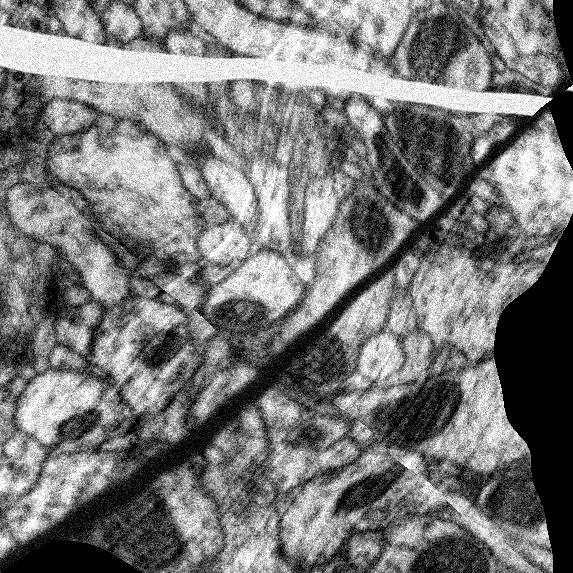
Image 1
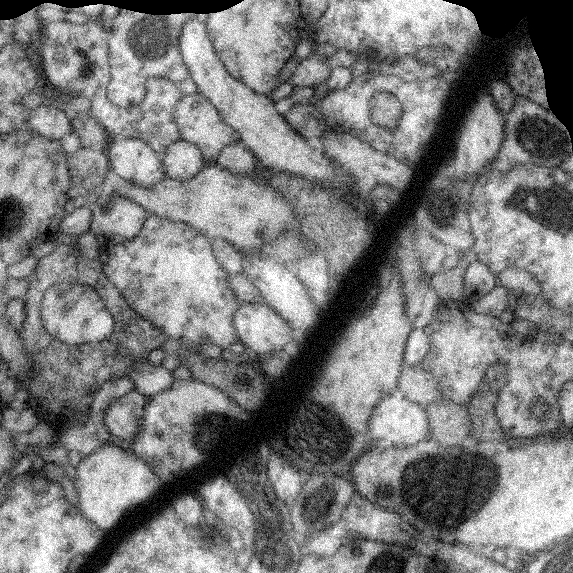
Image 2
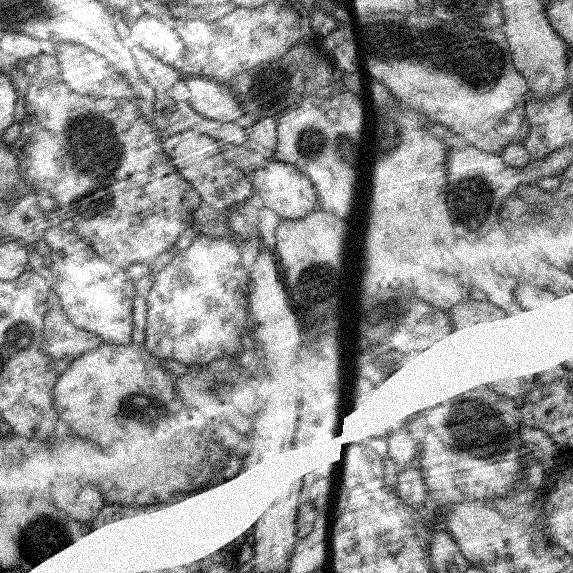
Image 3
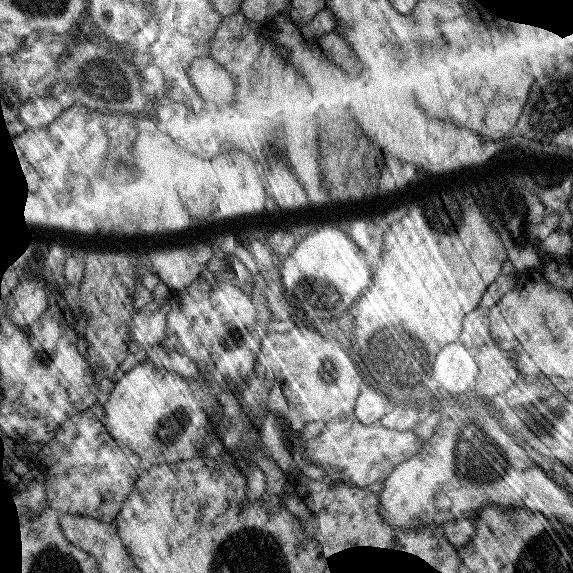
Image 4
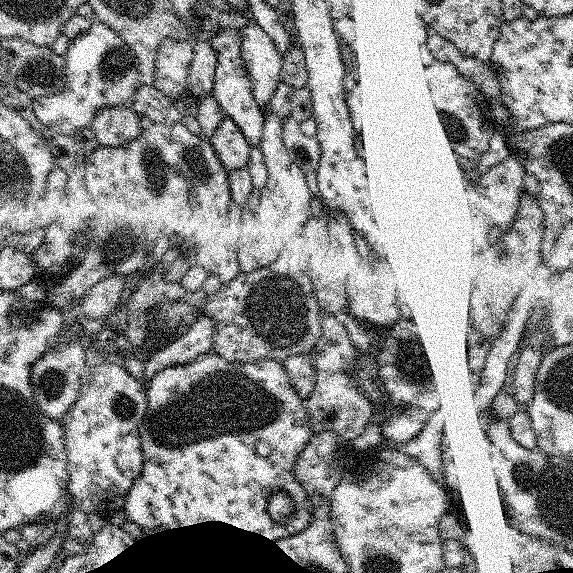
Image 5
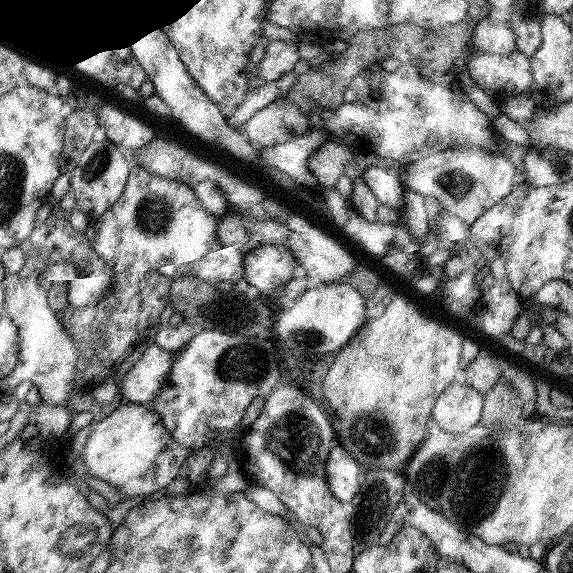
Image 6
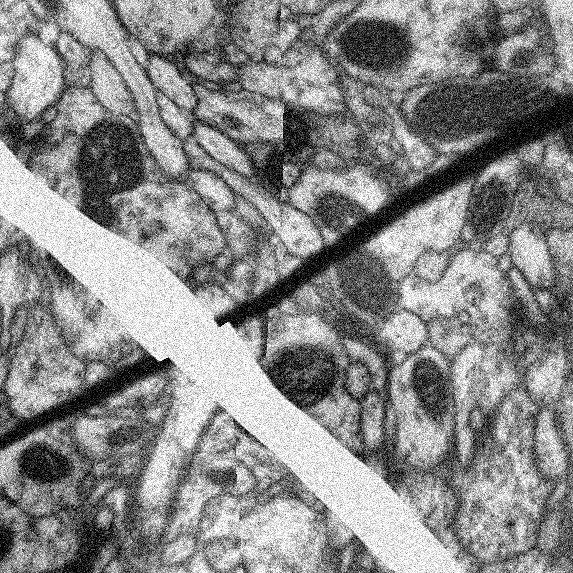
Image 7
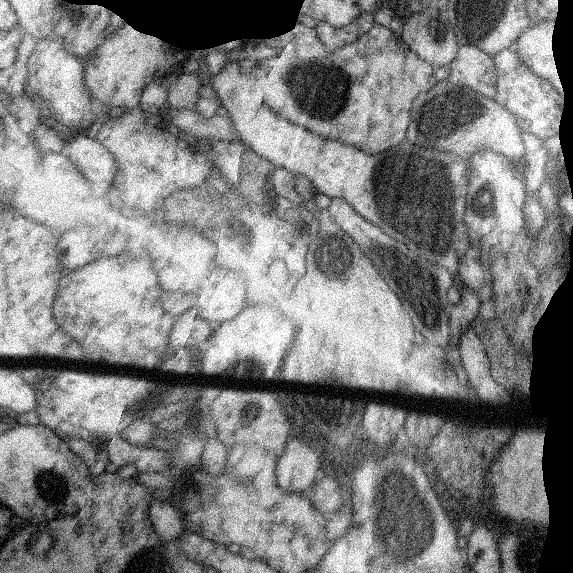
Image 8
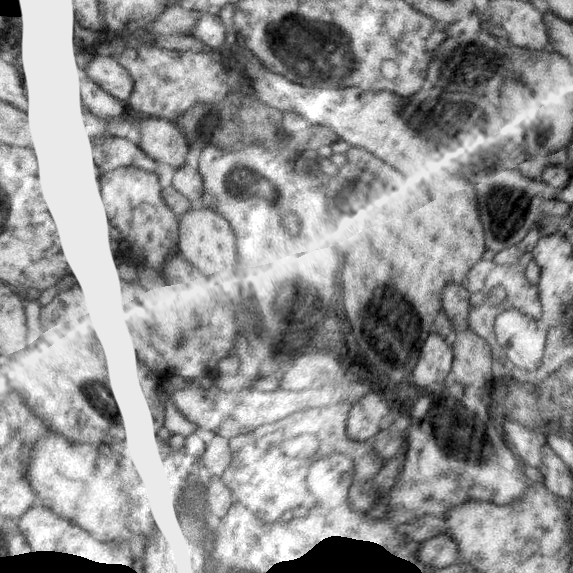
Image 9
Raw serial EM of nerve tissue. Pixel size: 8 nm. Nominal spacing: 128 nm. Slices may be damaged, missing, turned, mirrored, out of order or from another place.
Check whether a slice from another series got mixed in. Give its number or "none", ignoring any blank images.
5

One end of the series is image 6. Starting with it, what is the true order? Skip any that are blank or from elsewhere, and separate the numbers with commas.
6, 2, 1, 4, 8, 9, 3, 7

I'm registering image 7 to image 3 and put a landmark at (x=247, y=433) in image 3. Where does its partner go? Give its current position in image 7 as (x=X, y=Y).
(x=145, y=485)

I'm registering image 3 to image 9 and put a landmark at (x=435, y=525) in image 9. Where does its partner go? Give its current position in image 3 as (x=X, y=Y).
(x=458, y=527)

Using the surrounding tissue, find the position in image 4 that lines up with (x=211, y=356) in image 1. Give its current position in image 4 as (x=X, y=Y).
(x=278, y=316)

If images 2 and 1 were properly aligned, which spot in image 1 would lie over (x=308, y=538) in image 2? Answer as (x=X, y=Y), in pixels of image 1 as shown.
(x=288, y=468)

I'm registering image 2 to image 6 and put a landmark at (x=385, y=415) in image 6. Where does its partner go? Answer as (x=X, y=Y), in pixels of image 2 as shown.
(x=320, y=419)

